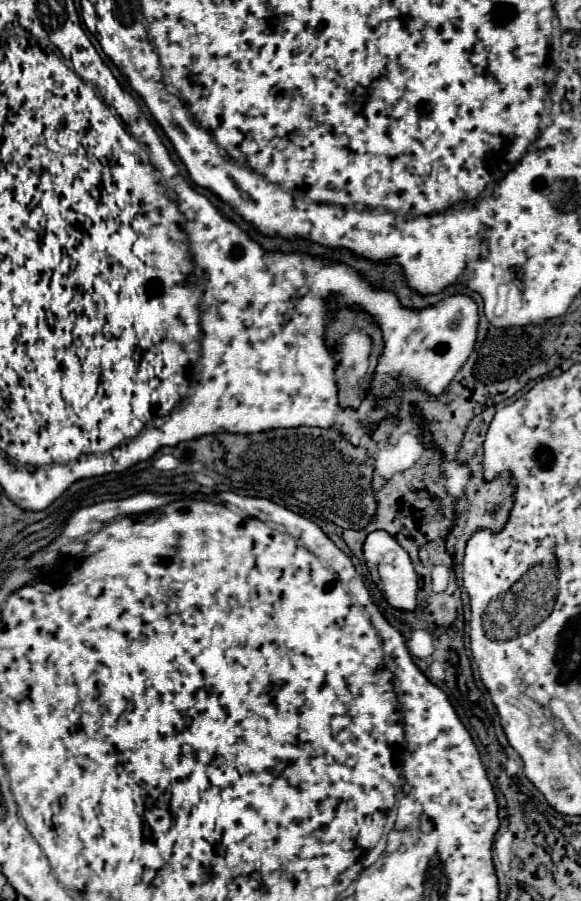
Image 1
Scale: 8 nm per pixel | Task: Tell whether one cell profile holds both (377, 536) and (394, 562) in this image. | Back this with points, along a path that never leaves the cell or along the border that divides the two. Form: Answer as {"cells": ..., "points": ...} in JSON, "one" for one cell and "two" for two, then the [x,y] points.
{"cells":"one","points":[[399,552],[397,562]]}

